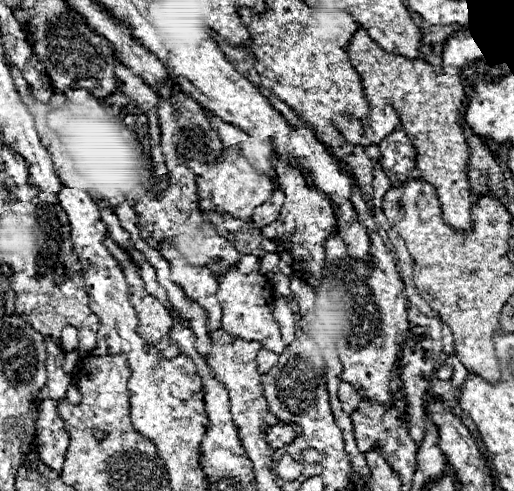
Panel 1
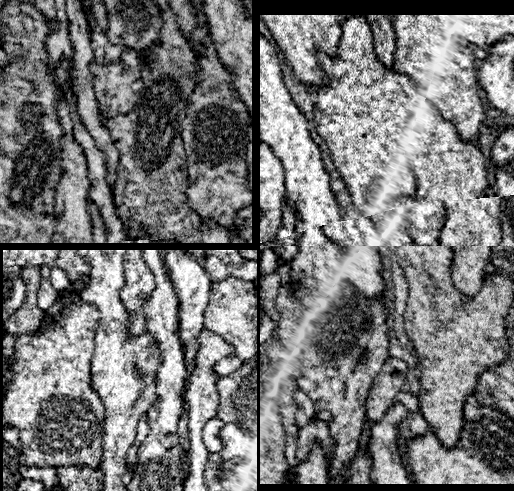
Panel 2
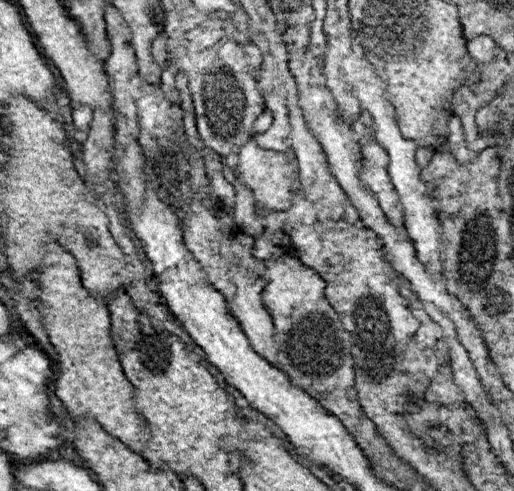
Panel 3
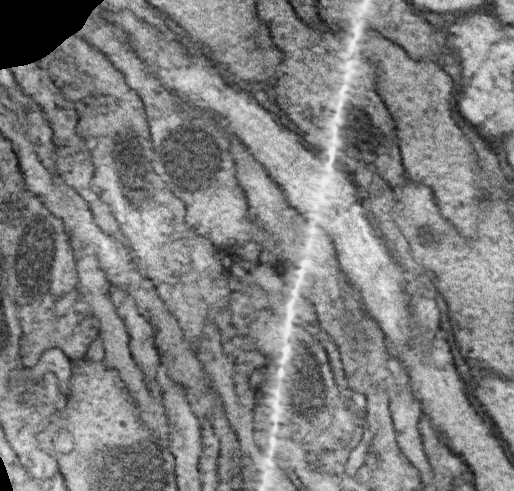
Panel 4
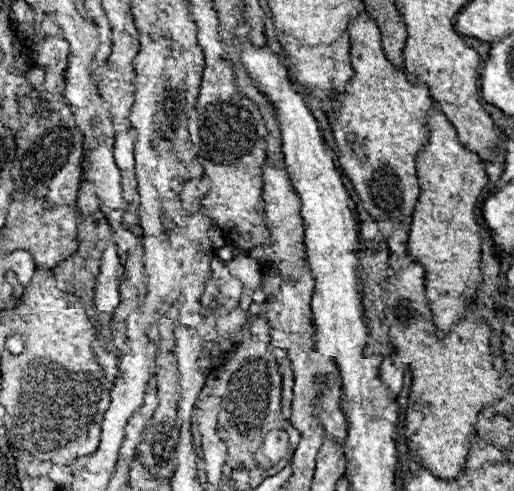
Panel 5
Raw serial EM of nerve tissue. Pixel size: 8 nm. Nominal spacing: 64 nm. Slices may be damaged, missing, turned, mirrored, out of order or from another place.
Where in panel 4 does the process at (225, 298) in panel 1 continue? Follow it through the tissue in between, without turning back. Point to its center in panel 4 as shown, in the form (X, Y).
(266, 329)

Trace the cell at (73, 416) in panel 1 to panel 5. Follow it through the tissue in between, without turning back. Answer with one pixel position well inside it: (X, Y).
(54, 396)

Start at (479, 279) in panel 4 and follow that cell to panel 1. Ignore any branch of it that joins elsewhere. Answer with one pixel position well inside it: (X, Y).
(466, 277)

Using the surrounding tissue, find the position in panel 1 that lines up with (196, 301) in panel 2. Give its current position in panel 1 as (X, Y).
(210, 312)

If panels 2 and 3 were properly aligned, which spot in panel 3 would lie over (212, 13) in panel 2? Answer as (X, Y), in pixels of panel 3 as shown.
(359, 459)

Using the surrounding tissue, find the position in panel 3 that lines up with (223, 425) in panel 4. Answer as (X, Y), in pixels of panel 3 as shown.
(300, 76)

